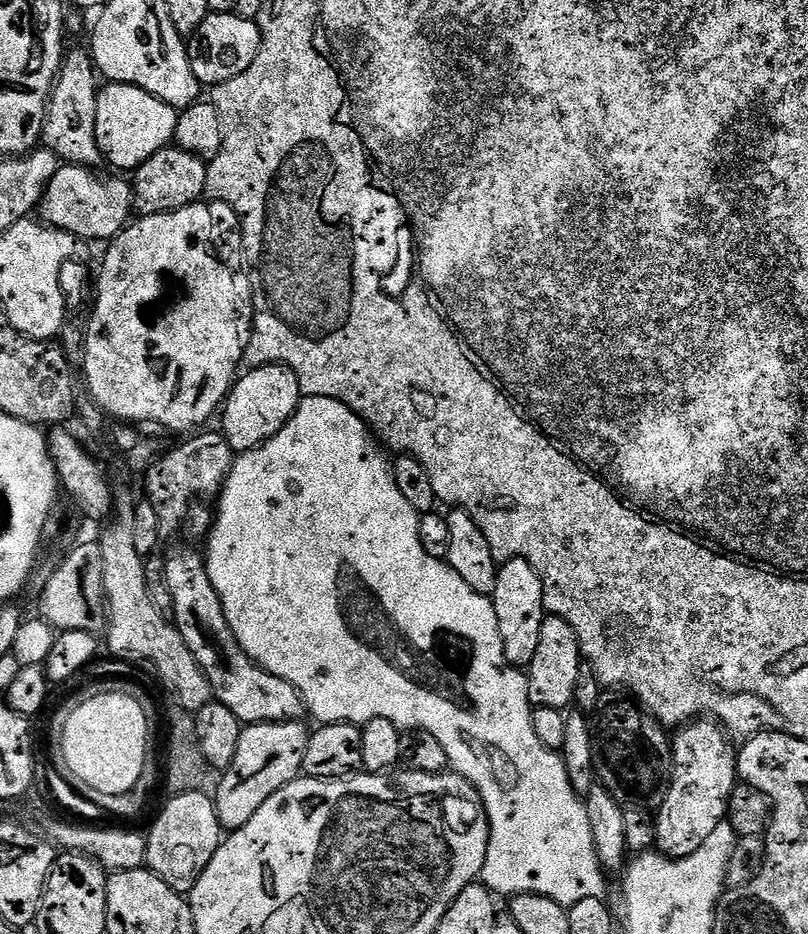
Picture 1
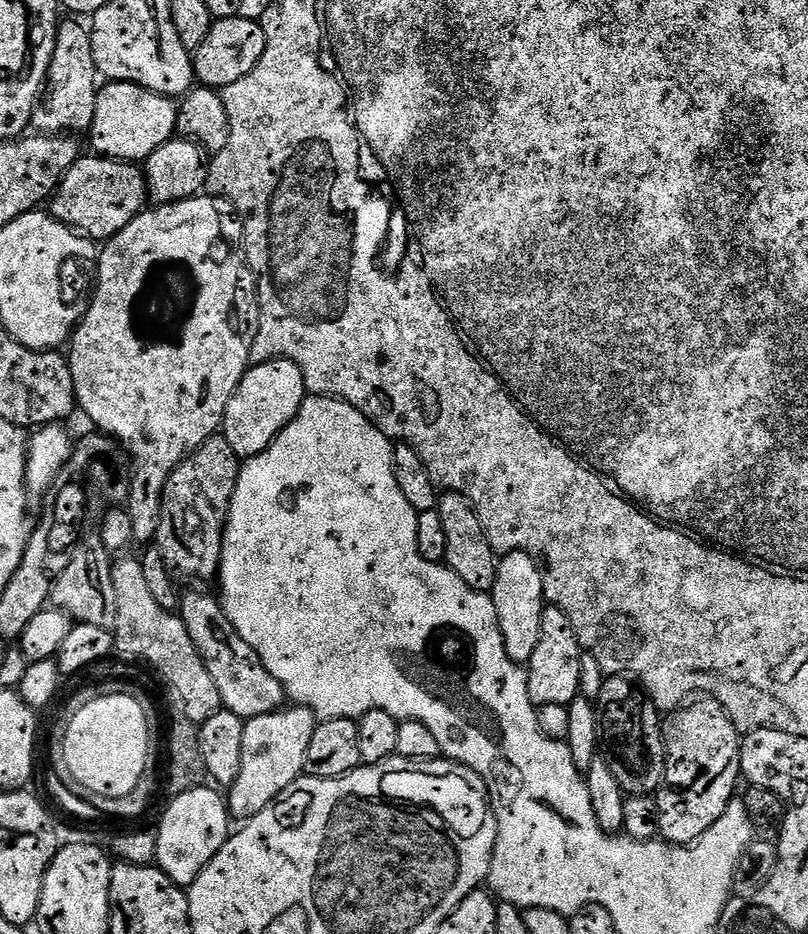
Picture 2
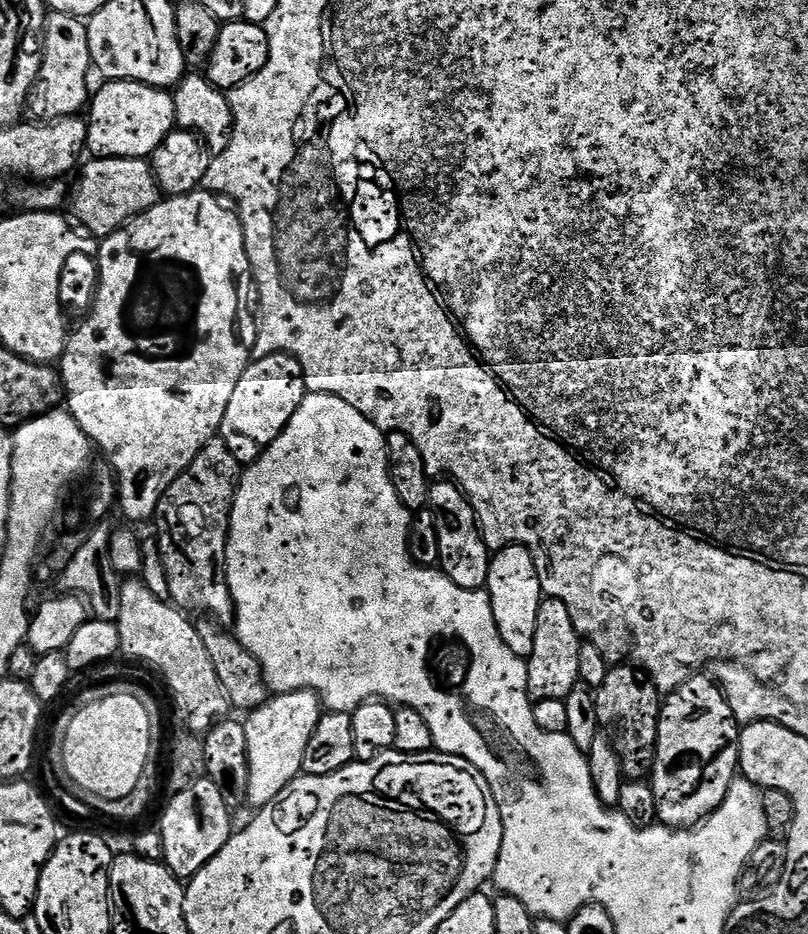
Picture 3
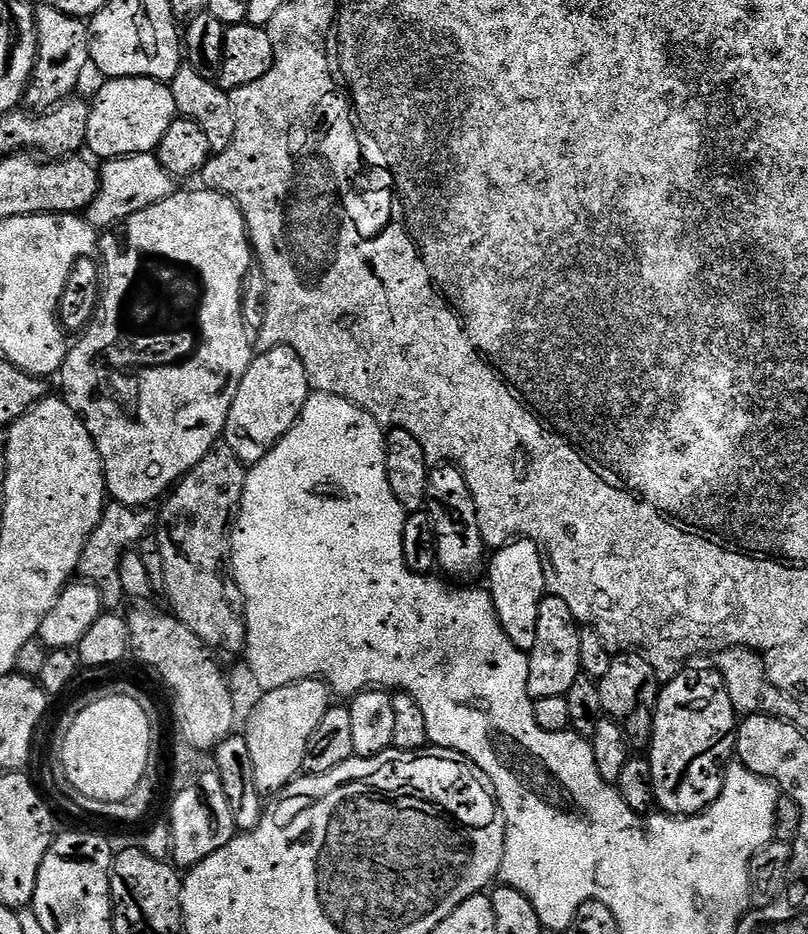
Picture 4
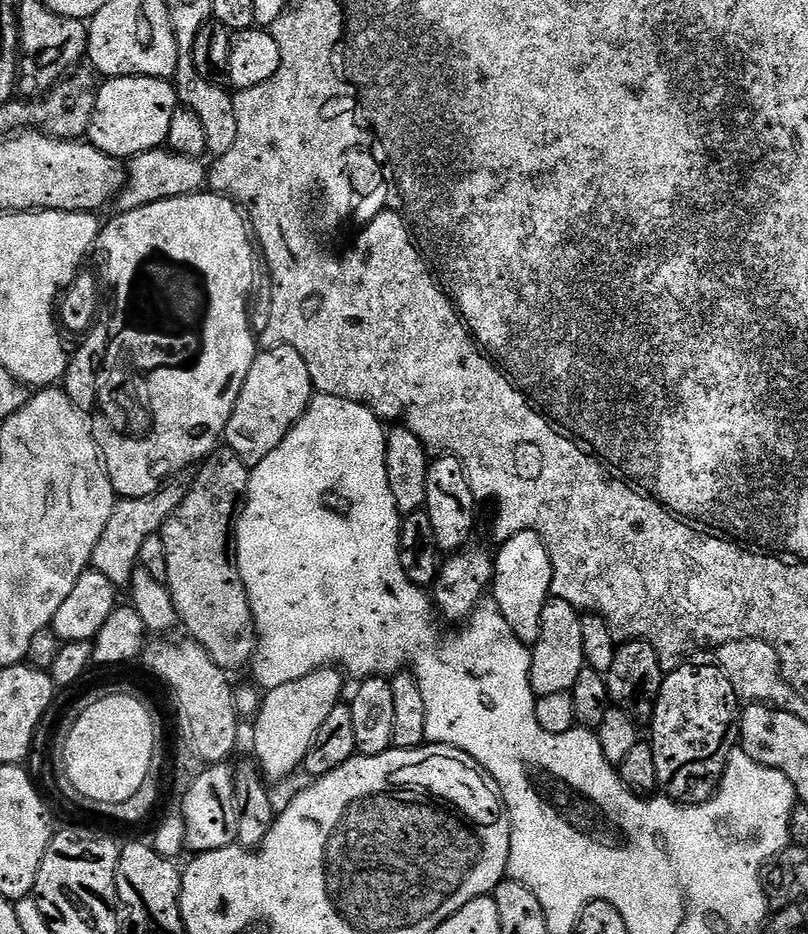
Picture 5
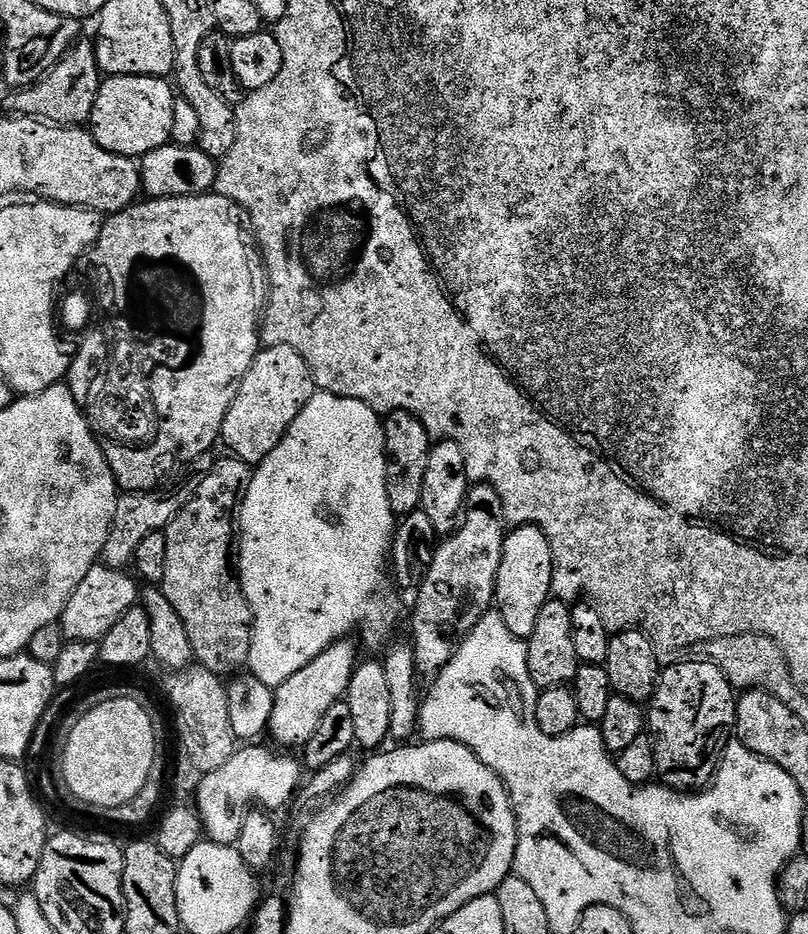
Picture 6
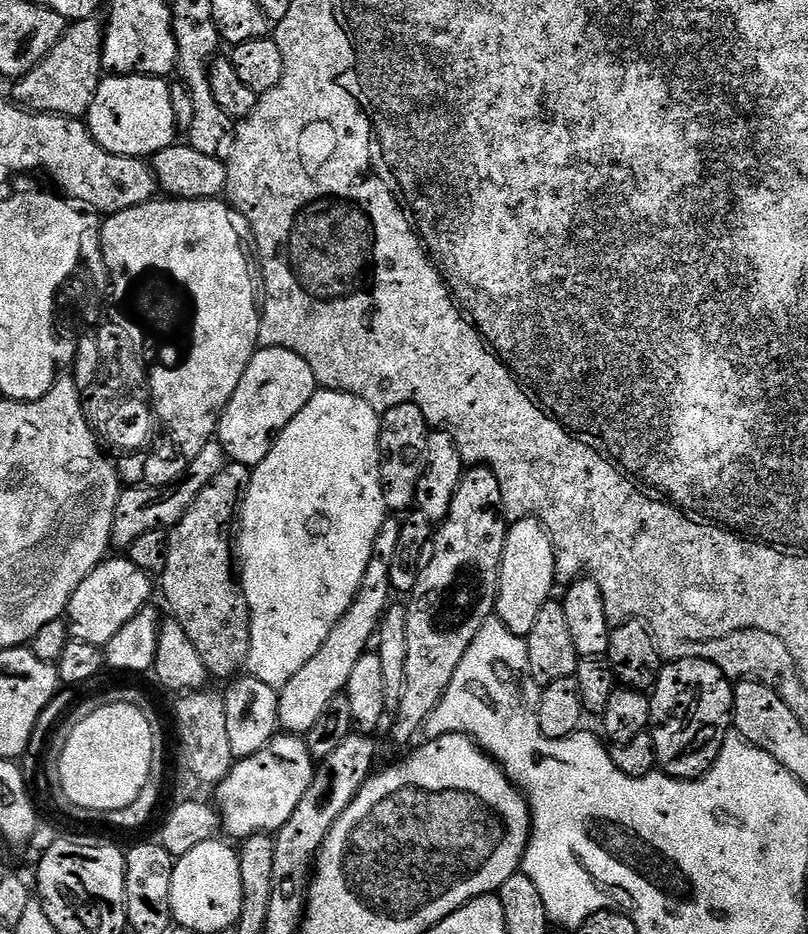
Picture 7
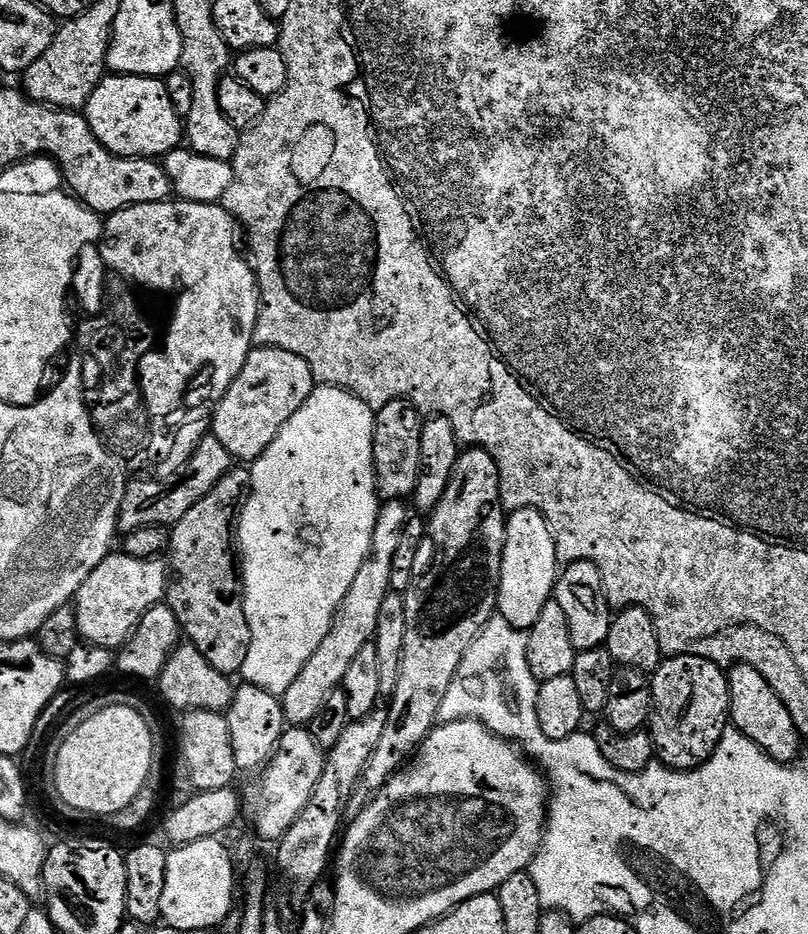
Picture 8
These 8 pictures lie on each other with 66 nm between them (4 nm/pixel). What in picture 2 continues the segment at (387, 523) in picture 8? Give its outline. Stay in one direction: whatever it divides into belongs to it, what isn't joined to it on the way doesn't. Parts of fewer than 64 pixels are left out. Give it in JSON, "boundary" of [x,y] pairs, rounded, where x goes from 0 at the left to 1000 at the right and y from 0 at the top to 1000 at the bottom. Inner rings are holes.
{"boundary":[[[356,756],[303,774],[295,833],[290,833],[287,843],[280,848],[282,868],[288,875],[318,874],[373,831],[379,816],[379,799],[384,799],[384,790],[389,790],[392,774],[391,766],[375,756]]]}

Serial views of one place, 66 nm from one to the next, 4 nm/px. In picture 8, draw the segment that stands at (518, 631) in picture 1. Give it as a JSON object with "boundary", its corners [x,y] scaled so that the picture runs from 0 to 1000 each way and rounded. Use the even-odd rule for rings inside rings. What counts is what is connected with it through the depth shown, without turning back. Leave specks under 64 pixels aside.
{"boundary":[[[647,544],[632,549],[627,554],[624,567],[624,596],[619,611],[619,631],[614,637],[618,663],[631,666],[631,670],[645,675],[658,672],[661,666],[666,666],[666,657],[671,657],[671,649],[676,649],[676,645],[684,641],[689,620],[688,586],[686,585],[686,576],[681,572],[681,563],[673,551],[660,544]]]}

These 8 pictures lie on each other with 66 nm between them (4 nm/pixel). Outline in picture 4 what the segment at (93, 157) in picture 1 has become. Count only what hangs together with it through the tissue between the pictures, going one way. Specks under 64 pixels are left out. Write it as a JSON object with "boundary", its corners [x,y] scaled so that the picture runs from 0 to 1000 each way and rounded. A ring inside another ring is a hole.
{"boundary":[[[51,7],[45,36],[45,69],[40,72],[28,110],[50,122],[68,116],[93,100],[89,97],[98,92],[99,80],[110,69],[109,26],[100,18],[83,17],[66,9]]]}

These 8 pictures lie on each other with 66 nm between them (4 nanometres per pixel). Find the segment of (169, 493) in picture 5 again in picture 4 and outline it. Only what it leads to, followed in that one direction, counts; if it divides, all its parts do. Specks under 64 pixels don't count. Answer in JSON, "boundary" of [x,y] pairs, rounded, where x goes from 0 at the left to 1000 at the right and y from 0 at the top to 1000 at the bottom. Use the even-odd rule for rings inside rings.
{"boundary":[[[135,539],[129,545],[126,555],[121,559],[121,563],[116,567],[116,572],[109,574],[106,585],[99,594],[99,607],[97,617],[100,622],[115,625],[124,633],[124,646],[130,652],[144,653],[149,646],[155,646],[156,639],[151,632],[151,619],[149,618],[149,600],[156,591],[162,591],[172,584],[179,574],[189,569],[191,562],[194,560],[196,552],[187,543],[182,544],[162,544],[155,540]]]}

